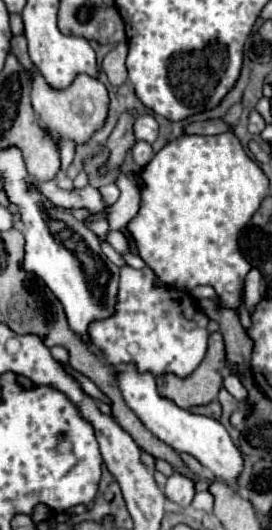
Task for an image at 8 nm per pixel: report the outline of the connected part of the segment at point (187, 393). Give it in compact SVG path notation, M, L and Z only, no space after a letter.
M212 332L208 338L208 352L200 366L188 378L176 378L176 374L164 374L158 378L158 390L162 396L174 400L180 408L192 408L208 404L218 396L222 388L222 370L226 368L226 350L220 332Z

